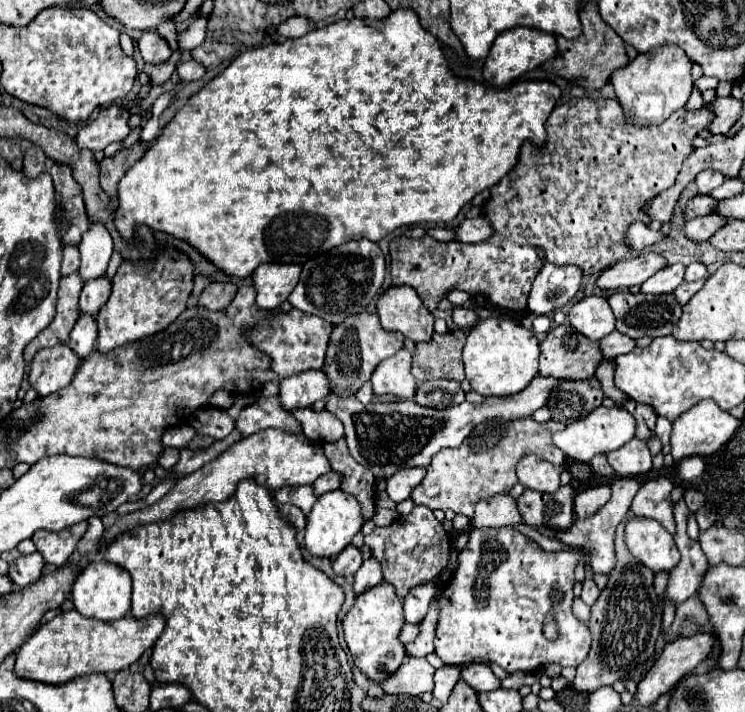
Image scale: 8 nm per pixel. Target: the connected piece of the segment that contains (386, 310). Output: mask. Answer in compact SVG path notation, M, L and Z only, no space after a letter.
M391 287L389 291L385 291L377 301L377 315L381 319L383 329L399 331L415 343L431 341L431 337L433 337L433 315L423 307L415 289L411 289L411 287Z

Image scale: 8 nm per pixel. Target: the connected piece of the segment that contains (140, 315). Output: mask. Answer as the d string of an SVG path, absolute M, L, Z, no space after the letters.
M161 247L161 255L155 263L121 263L113 277L111 297L95 317L99 331L95 349L101 353L113 351L115 347L123 347L169 327L187 307L193 277L195 269L189 259L171 247Z

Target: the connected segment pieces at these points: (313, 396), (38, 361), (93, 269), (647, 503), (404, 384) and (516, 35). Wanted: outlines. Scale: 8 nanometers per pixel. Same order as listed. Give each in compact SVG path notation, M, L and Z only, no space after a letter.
M305 371L281 381L281 405L285 411L309 407L331 393L327 375L323 371Z
M69 345L39 349L31 361L29 385L39 397L47 397L67 387L79 367L79 357Z
M93 223L89 231L83 235L79 253L81 253L79 275L83 281L93 281L105 275L109 257L113 253L113 239L101 223Z
M667 477L653 479L641 485L639 493L633 499L631 511L637 517L647 517L659 521L667 531L675 533L675 519L673 519L673 503L669 499L669 493L673 489L673 483Z
M401 349L397 355L377 365L373 377L375 395L393 395L399 401L409 401L415 395L417 383L411 375L411 353Z
M513 27L509 31L503 31L495 39L491 53L483 65L483 77L493 87L507 87L513 81L517 81L521 75L525 75L527 71L537 69L545 61L551 61L555 55L557 55L555 35L533 29L533 27Z

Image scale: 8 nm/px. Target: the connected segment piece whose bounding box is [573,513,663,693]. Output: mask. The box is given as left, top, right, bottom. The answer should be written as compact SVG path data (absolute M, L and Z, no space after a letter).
M629 513L617 529L617 565L609 575L607 587L601 591L599 599L591 607L591 617L587 621L593 645L587 659L577 667L577 675L573 679L573 687L581 693L593 693L603 685L613 685L619 679L619 671L631 671L637 665L645 663L655 653L657 637L661 635L663 607L653 589L653 575L629 553L623 539L623 529L631 517L633 513Z

